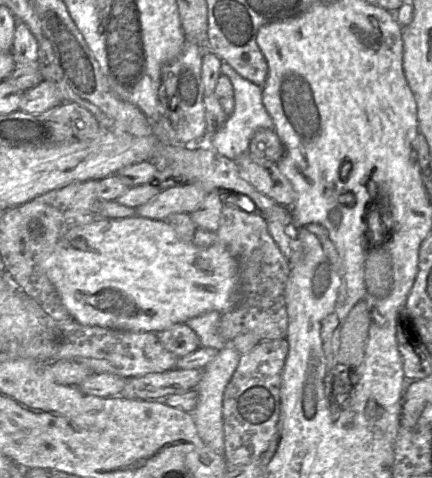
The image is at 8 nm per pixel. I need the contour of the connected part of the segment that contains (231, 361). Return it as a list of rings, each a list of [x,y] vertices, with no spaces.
[[[228,344],[222,350],[219,350],[216,357],[203,368],[202,378],[196,387],[198,402],[191,414],[202,440],[218,453],[224,453],[225,449],[223,428],[224,391],[239,364],[240,356],[241,354],[232,344]]]

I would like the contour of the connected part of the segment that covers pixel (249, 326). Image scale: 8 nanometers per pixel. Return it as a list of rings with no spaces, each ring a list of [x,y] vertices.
[[[225,203],[221,213],[220,227],[216,231],[217,241],[223,243],[235,256],[239,268],[239,282],[234,305],[221,313],[219,333],[228,342],[243,334],[255,335],[259,341],[286,339],[288,331],[288,314],[285,289],[289,279],[290,267],[287,259],[273,240],[266,218],[263,214],[246,212]]]

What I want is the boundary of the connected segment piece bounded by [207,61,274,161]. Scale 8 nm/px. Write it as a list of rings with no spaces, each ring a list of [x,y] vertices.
[[[221,62],[221,73],[227,75],[234,89],[235,107],[223,127],[214,135],[207,137],[211,147],[221,155],[237,160],[244,153],[249,153],[251,140],[261,128],[274,128],[274,123],[262,101],[262,87],[238,74],[227,62]]]

